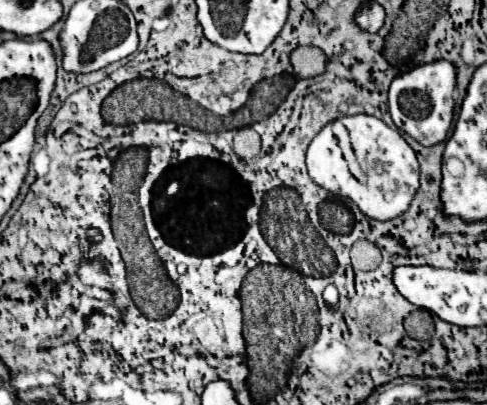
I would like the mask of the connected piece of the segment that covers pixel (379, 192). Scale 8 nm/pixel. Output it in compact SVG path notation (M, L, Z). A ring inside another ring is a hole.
M357 114L339 118L339 122L347 128L351 136L351 146L365 180L361 182L349 172L347 160L337 144L331 124L327 124L309 144L307 170L311 180L321 188L329 190L331 194L351 198L359 206L359 210L371 220L387 222L407 212L415 192L419 190L419 162L413 148L405 142L405 138L397 130L389 128L383 120L375 116Z

